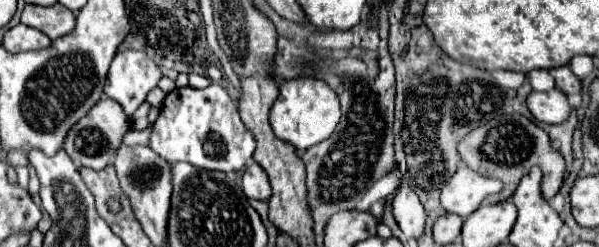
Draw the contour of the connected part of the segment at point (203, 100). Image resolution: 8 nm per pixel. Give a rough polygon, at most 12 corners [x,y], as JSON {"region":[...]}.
{"region":[[219,84],[175,88],[149,148],[239,172],[255,142]]}

